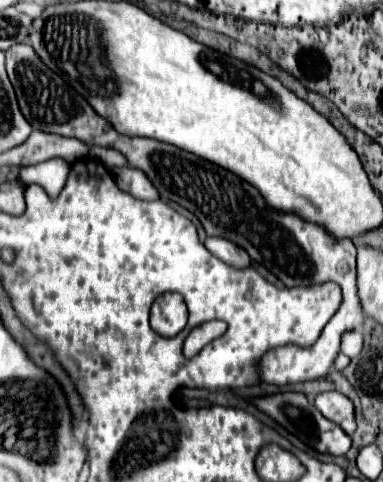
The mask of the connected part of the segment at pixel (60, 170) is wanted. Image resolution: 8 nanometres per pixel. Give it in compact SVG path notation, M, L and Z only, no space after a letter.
M52 158L40 164L23 167L21 170L20 179L25 184L38 184L48 192L48 196L54 198L66 184L70 164L62 158Z

